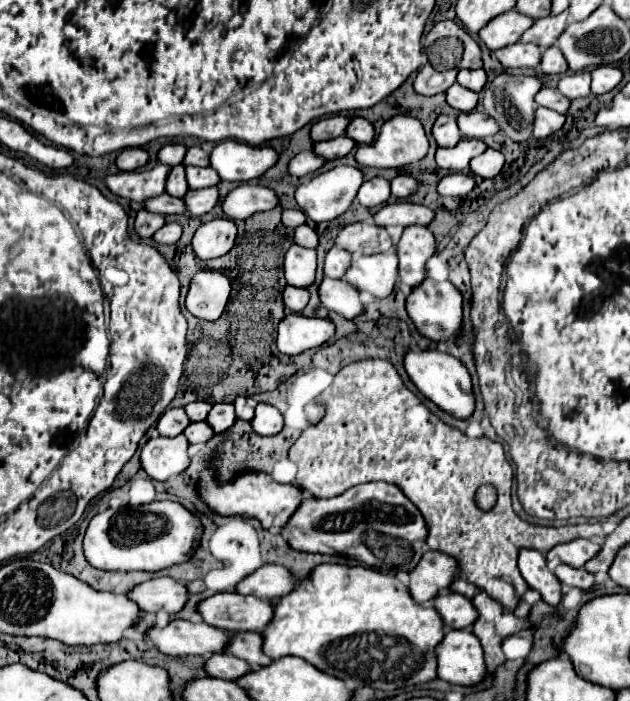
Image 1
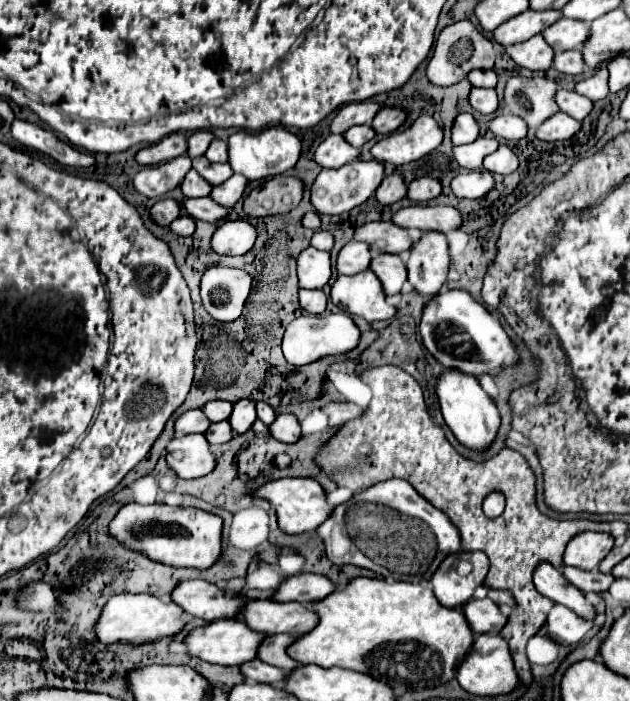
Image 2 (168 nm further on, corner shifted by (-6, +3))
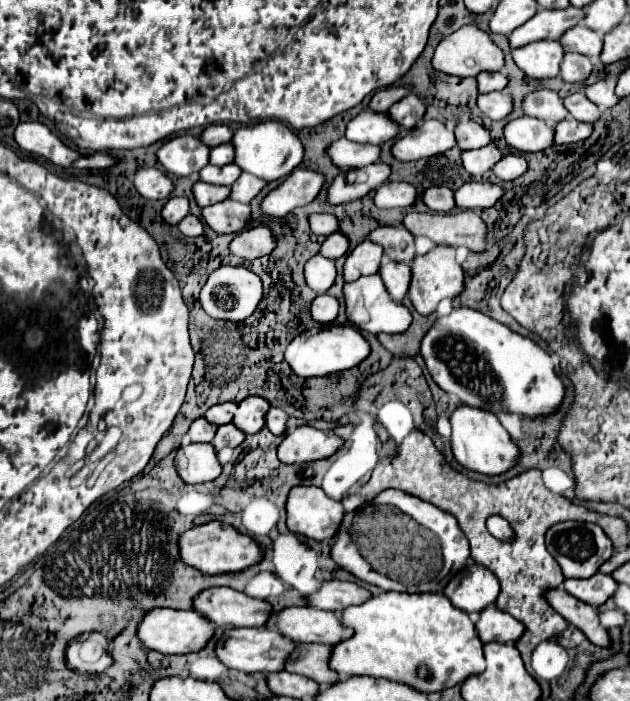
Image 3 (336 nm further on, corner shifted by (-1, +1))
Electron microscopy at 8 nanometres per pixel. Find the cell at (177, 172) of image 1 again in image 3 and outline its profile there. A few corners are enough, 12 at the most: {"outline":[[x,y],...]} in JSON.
{"outline":[[198,181],[194,197],[200,207],[226,201],[230,187]]}

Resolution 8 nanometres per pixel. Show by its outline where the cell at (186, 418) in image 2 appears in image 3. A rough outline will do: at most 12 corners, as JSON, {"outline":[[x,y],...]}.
{"outline":[[204,417],[190,425],[192,443],[212,443],[216,425]]}

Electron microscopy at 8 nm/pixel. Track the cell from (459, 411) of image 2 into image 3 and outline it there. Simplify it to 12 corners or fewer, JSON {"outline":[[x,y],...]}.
{"outline":[[490,411],[452,413],[452,451],[462,467],[496,477],[520,447]]}

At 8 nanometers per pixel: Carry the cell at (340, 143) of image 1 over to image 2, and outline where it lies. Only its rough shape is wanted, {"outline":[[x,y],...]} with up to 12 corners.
{"outline":[[355,125],[343,133],[355,149],[375,137],[371,125]]}

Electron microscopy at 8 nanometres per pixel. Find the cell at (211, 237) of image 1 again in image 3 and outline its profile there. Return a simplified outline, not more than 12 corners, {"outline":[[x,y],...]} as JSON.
{"outline":[[266,225],[240,231],[230,253],[242,259],[270,255],[276,239]]}

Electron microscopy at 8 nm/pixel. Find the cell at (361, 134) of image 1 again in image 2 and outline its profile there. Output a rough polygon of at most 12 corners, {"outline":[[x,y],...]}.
{"outline":[[381,109],[371,127],[377,135],[393,133],[405,121],[403,109]]}

